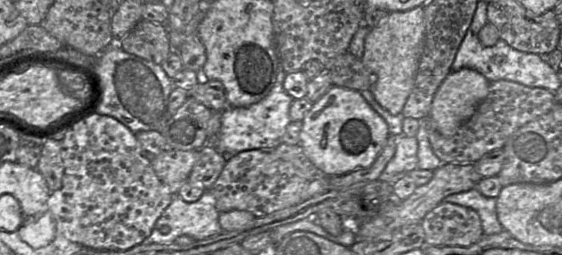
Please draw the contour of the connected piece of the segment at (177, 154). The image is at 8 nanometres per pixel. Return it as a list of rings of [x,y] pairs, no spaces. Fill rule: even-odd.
[[[168,149],[156,157],[149,158],[158,178],[173,195],[177,195],[199,160],[200,150]]]

